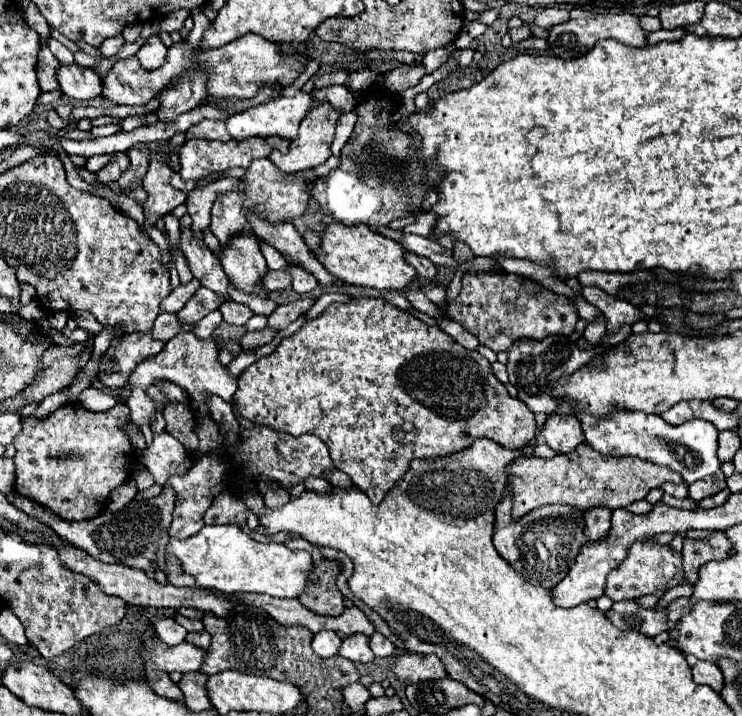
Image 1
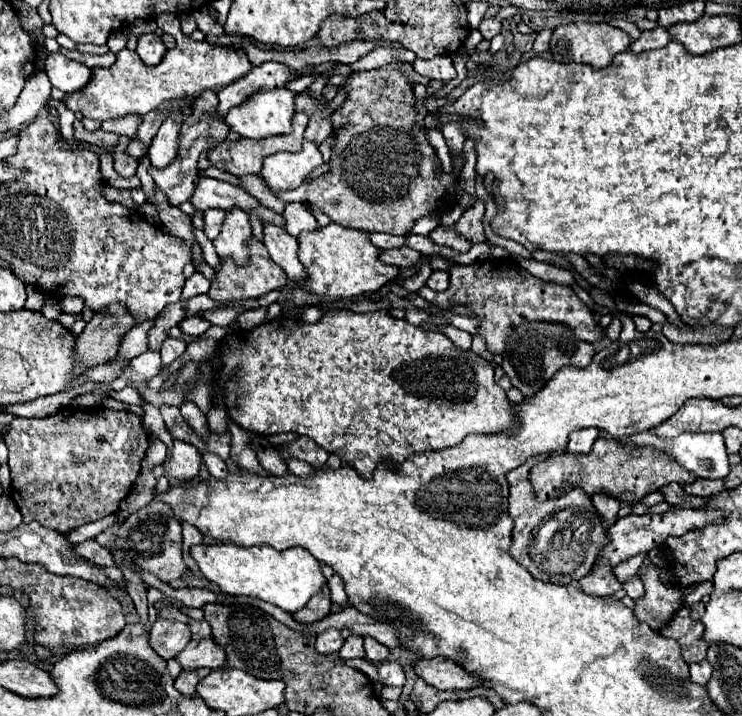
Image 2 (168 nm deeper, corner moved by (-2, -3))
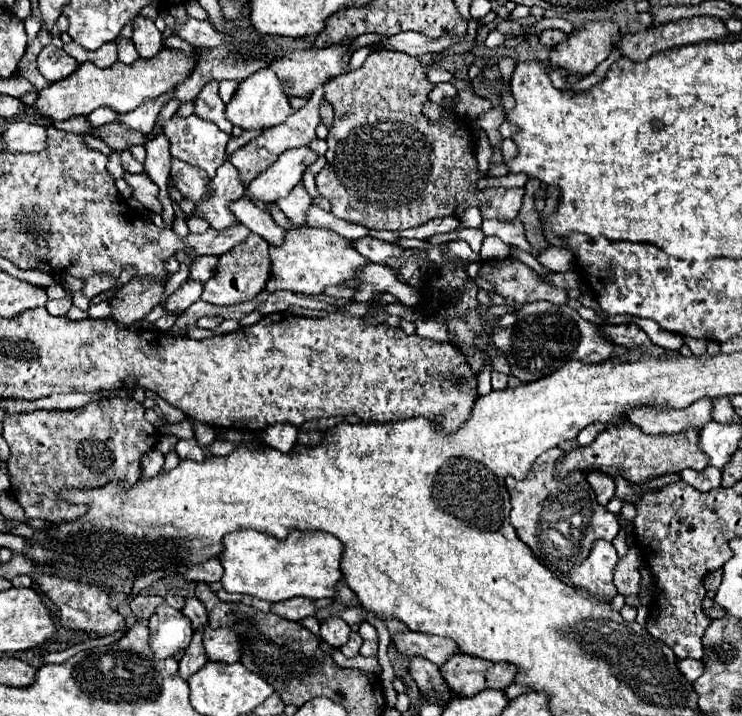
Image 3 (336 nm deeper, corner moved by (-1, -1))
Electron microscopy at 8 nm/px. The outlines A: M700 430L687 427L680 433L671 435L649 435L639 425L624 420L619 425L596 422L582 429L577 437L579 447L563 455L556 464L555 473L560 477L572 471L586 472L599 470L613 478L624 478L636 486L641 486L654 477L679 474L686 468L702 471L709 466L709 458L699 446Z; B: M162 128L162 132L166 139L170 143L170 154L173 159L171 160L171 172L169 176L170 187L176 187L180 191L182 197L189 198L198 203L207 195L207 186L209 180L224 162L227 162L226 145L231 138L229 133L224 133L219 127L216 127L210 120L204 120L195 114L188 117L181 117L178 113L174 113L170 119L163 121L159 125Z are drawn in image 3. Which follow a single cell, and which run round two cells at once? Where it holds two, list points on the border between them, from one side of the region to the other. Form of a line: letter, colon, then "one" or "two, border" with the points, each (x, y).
A: two, border (607, 424), (588, 444), (580, 446)
B: two, border (173, 158), (199, 166), (204, 171), (208, 180)

